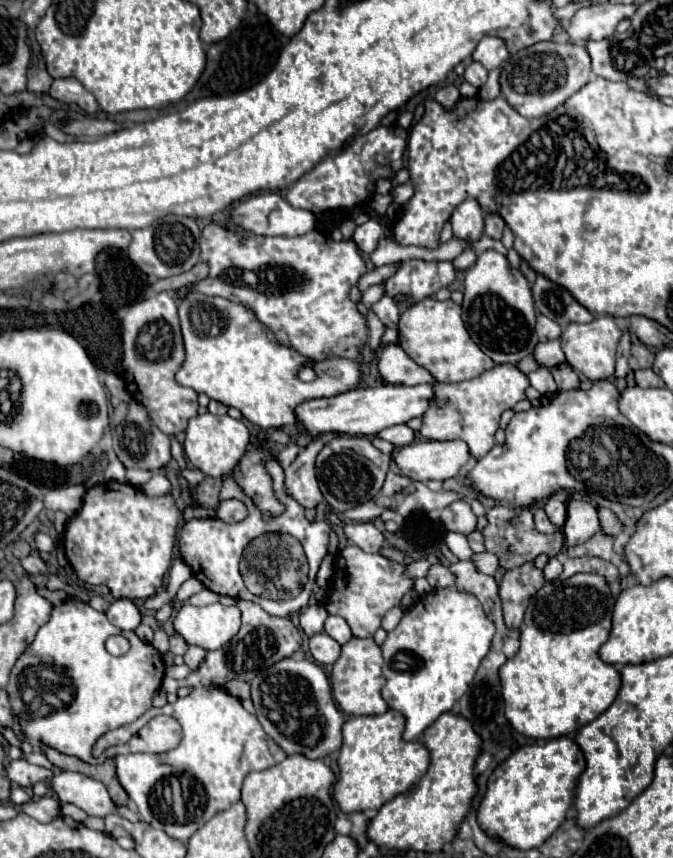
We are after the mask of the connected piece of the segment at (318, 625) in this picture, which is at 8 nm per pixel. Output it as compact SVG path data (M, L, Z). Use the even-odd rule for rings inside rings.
M311 603L309 607L305 607L305 611L301 611L299 615L299 625L303 629L303 633L307 637L313 637L315 633L321 633L323 631L323 623L327 619L327 609L325 605L317 605L317 603Z

